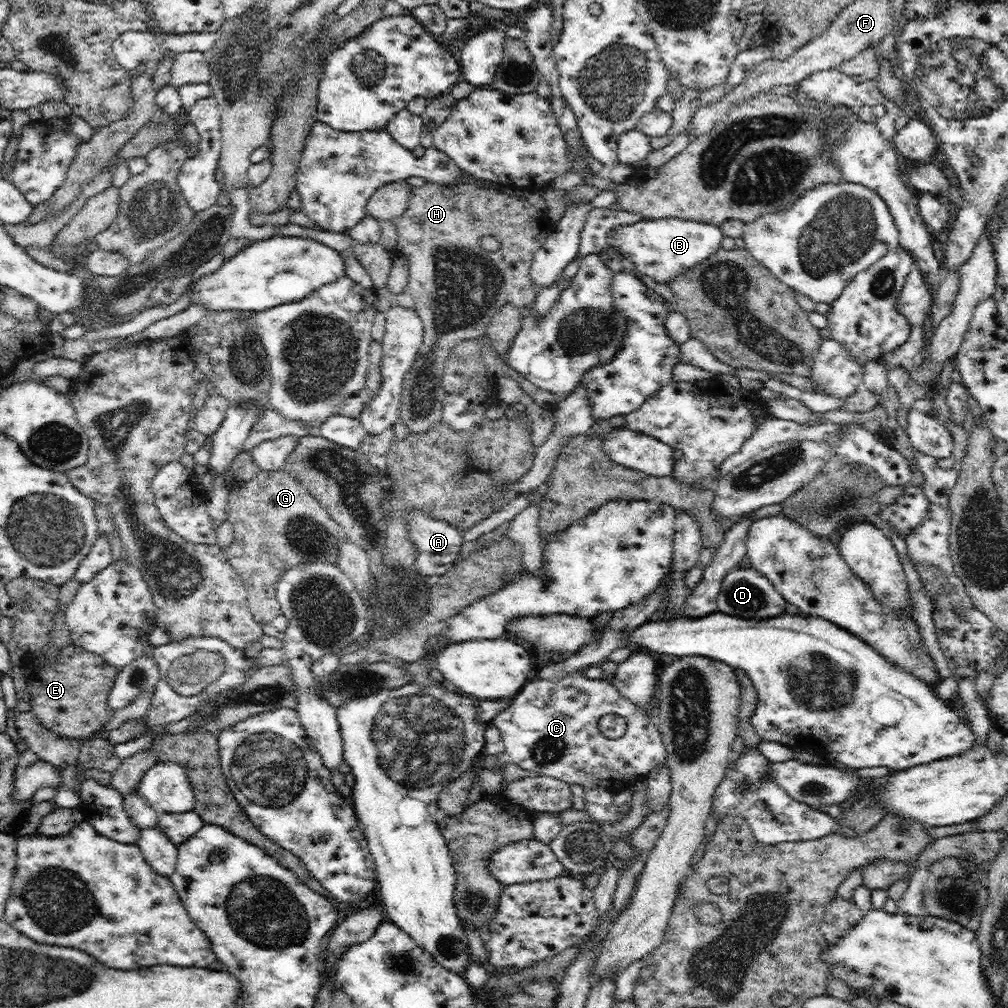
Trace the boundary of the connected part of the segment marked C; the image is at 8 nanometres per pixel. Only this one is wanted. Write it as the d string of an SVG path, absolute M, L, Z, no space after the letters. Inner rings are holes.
M582 668L582 670L578 670L578 672L572 672L572 674L564 674L560 680L546 680L545 678L537 678L532 681L528 681L522 688L521 691L513 698L510 700L510 704L504 708L504 710L500 710L500 714L498 716L494 716L494 720L492 720L491 724L496 725L500 729L500 736L502 737L502 742L504 743L504 750L506 751L506 754L509 756L509 759L511 760L512 763L518 764L520 768L523 768L524 770L528 770L528 772L537 772L538 776L548 776L560 781L567 782L568 785L572 784L578 784L581 788L584 788L585 790L588 790L588 788L602 788L603 790L606 790L607 792L610 792L611 795L616 794L618 792L623 791L626 788L631 788L635 784L639 783L641 780L645 779L646 776L648 776L648 773L653 771L653 768L659 767L661 764L665 763L666 760L666 747L664 744L664 741L662 740L660 731L658 729L658 726L656 726L649 718L647 715L647 712L643 710L643 708L640 708L639 706L636 706L631 700L628 700L626 696L622 696L620 694L620 691L616 688L616 685L612 683L611 680L609 679L586 679L586 677L582 676L582 671L584 671L586 668ZM608 713L614 713L618 714L620 716L623 716L626 721L627 721L627 728L622 737L619 737L617 739L610 739L608 737L605 737L600 733L600 730L598 729L598 720L602 718L605 714Z

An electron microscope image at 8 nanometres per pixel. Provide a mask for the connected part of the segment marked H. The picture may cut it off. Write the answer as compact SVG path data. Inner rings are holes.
M424 183L420 187L412 187L410 190L410 200L408 200L408 208L403 214L395 220L396 231L398 231L398 248L402 251L402 255L408 259L408 284L405 286L405 292L412 297L415 302L415 312L422 319L423 323L423 344L420 351L416 354L416 358L411 365L410 371L406 374L403 381L403 389L401 394L401 413L399 416L399 422L405 424L408 427L408 431L411 433L419 434L428 431L436 423L443 420L443 406L444 399L447 392L442 383L442 376L444 376L444 368L448 364L450 358L449 354L460 342L467 339L478 339L484 337L487 334L488 326L492 318L503 308L506 304L514 305L516 309L522 310L526 306L533 305L533 302L537 298L537 292L539 291L534 284L531 277L531 262L533 261L535 252L539 248L543 248L543 244L548 236L553 234L554 222L548 215L542 210L536 209L527 198L511 198L504 192L499 190L488 190L488 188L480 188L478 186L463 186L462 184L450 184L442 185L436 183ZM483 236L494 236L500 242L500 247L497 251L488 251L482 249L480 246L480 240Z

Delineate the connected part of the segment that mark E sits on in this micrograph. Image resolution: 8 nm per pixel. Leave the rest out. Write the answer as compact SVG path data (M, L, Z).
M22 576L12 580L5 589L16 608L16 614L11 618L14 621L12 636L20 652L17 660L26 670L27 686L24 692L29 692L32 695L32 699L29 702L32 706L31 711L44 727L48 728L50 732L60 735L60 737L75 738L81 742L106 737L102 734L102 727L108 718L112 716L112 711L114 711L109 707L107 698L114 686L119 670L108 664L95 652L88 652L73 643L60 648L56 652L56 660L49 662L45 652L55 623L55 614L59 610L59 588L50 582Z

